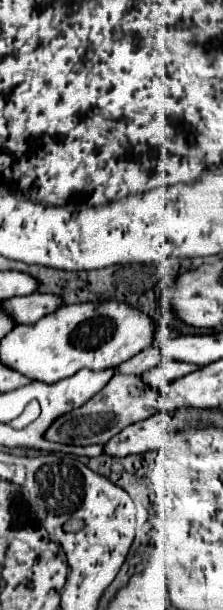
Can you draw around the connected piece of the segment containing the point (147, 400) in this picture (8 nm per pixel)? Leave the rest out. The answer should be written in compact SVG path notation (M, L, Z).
M114 375L88 403L56 417L56 421L48 427L44 437L48 441L66 445L104 445L124 427L148 419L150 415L162 409L164 397L158 391L152 391L152 387L146 387L138 375Z

